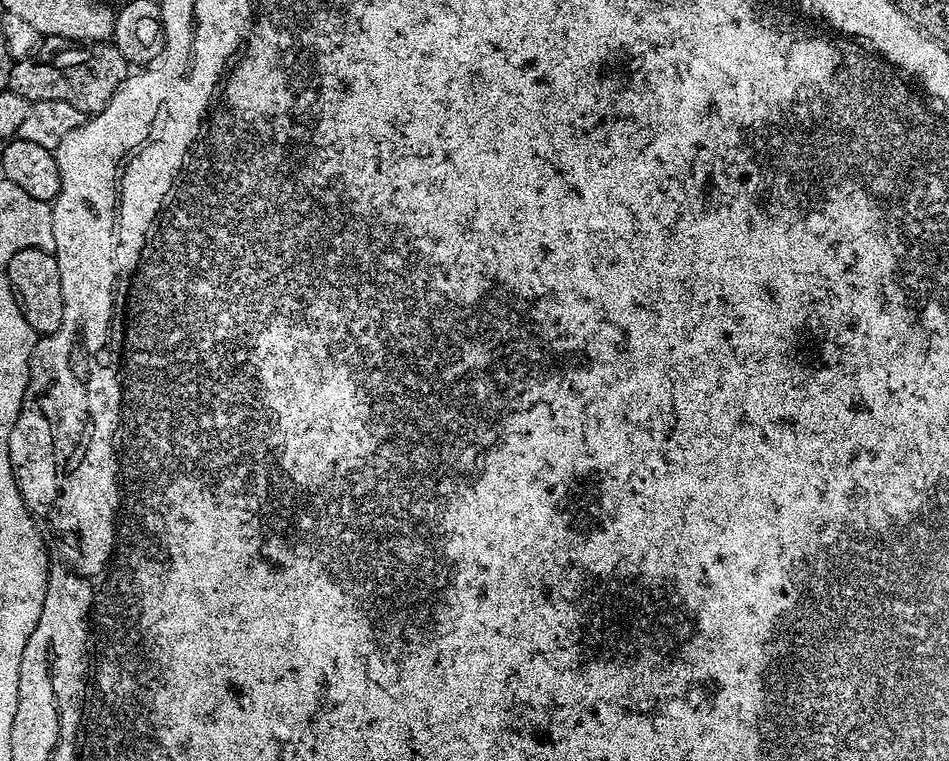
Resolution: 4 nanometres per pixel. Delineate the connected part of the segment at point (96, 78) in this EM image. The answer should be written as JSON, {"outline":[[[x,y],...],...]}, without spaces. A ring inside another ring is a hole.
{"outline":[[[111,42],[64,46],[61,52],[54,53],[52,57],[39,56],[27,56],[13,63],[8,91],[30,102],[34,100],[70,102],[70,106],[78,106],[78,110],[85,114],[101,112],[130,72],[128,61],[122,58],[120,51]]]}

